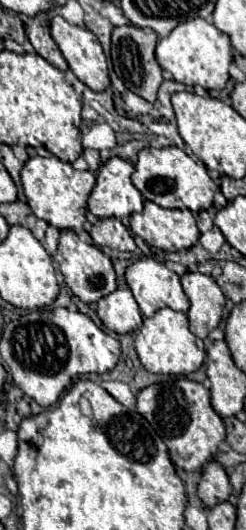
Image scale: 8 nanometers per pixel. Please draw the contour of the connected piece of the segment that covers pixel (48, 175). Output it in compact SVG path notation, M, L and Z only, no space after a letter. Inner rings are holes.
M32 157L22 169L22 187L32 213L58 229L82 233L86 223L86 199L94 185L96 175L92 171L78 171L70 163L64 163L56 157Z

